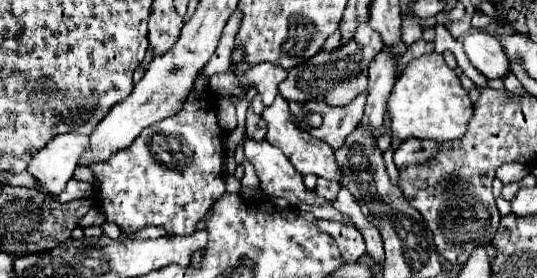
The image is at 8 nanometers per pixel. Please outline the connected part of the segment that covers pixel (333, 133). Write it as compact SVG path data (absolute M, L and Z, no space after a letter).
M359 94L351 104L343 108L329 108L325 102L309 102L305 108L309 112L319 112L323 116L321 128L309 128L311 136L325 140L331 148L341 148L345 144L345 138L357 128L363 108L365 108L365 98L367 94Z

